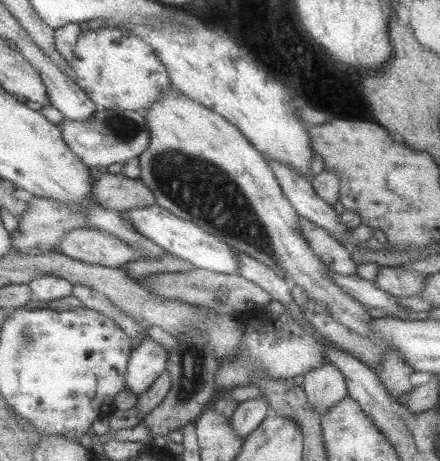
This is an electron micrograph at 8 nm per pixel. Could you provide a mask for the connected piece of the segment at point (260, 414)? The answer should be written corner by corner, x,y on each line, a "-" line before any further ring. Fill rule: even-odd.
248,398
238,402
235,410
229,415
229,426
234,433
245,437
266,418
264,398

